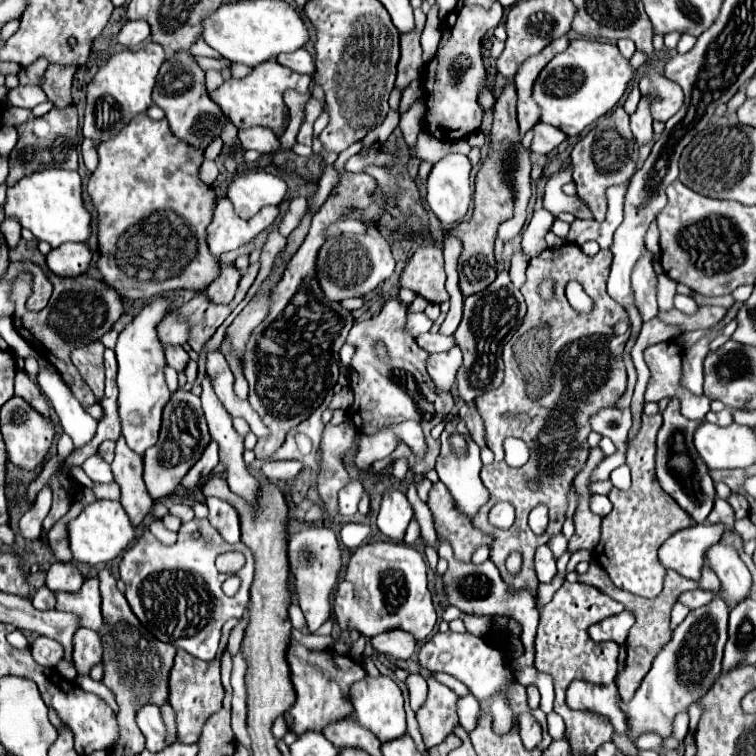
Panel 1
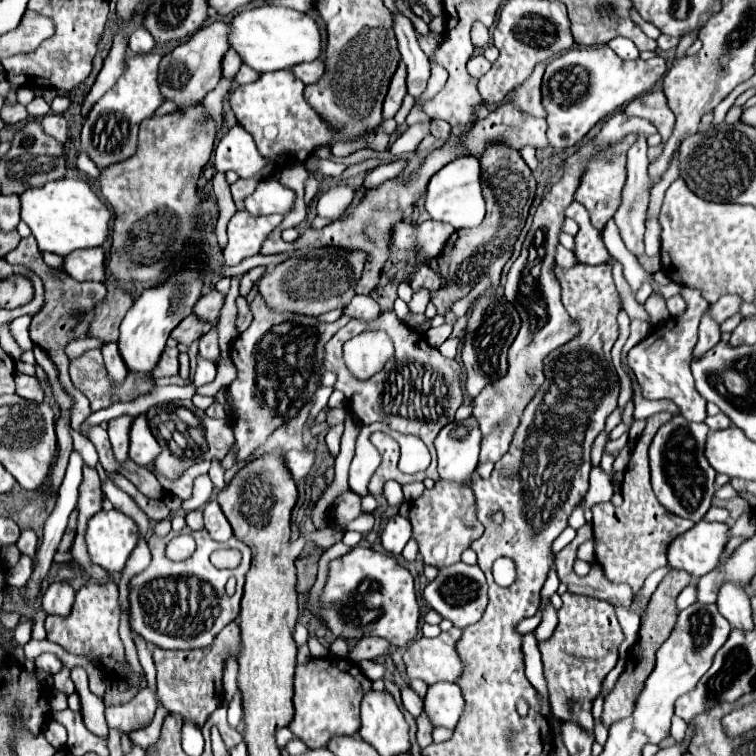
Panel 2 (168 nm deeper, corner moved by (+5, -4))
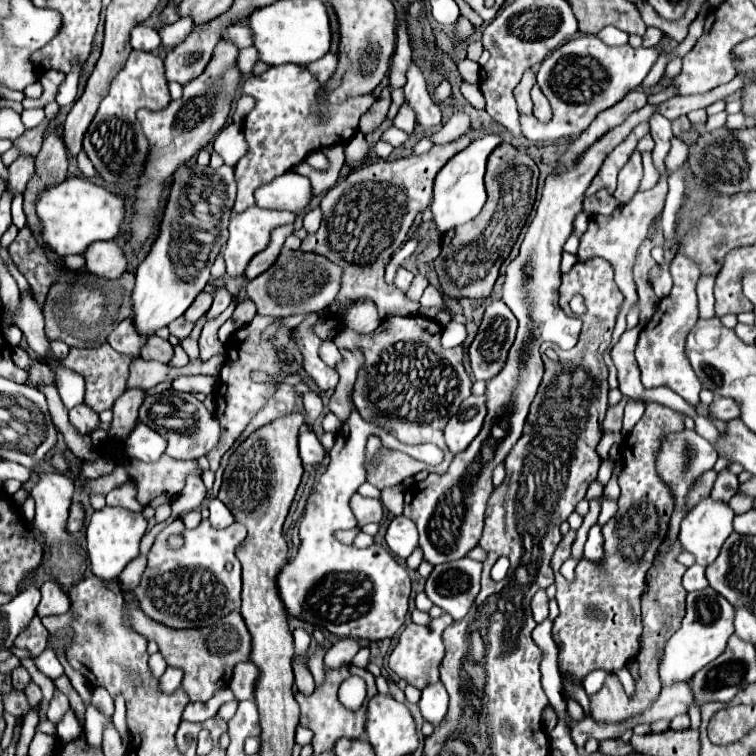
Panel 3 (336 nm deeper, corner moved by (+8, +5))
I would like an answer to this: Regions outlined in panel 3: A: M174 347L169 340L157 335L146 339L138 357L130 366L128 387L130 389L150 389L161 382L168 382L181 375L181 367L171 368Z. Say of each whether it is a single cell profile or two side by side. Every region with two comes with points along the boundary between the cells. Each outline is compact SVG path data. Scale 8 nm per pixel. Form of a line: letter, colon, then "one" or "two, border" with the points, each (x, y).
A: two, border (138, 356), (151, 360), (164, 364)

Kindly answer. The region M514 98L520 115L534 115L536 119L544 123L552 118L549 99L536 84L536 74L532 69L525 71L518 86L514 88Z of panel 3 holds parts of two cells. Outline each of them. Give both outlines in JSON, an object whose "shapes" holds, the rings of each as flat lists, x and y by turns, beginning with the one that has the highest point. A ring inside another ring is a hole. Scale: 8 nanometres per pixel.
{"shapes":[[[528,69,523,74,518,86,514,88,514,98,517,103,520,115,533,115,534,104,530,96,530,90,536,83,536,74,532,69]],[[536,83,533,85,533,89,530,90,530,96,534,104,534,117,539,119,541,122,546,123,550,118,552,118,552,108,549,99,544,96,541,87]]]}

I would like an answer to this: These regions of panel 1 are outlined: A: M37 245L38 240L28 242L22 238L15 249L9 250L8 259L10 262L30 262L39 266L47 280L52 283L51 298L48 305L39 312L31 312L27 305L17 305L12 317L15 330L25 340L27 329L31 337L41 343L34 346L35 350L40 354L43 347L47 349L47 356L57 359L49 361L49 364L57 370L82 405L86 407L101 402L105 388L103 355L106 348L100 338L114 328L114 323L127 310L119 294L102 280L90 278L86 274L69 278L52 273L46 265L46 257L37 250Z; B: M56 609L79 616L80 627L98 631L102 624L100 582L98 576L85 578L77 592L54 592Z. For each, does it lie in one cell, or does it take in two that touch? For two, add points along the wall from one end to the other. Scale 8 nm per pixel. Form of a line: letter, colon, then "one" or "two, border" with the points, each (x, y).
A: two, border (99, 340), (97, 339), (83, 346), (78, 346), (70, 354), (72, 364), (97, 402)
B: one

